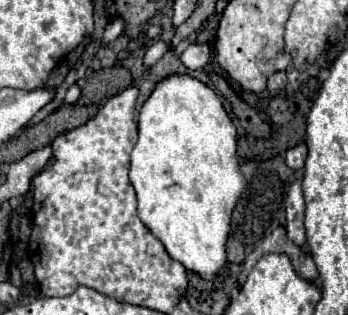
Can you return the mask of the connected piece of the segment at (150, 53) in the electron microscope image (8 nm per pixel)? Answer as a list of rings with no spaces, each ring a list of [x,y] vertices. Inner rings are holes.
[[[160,39],[160,41],[156,41],[152,47],[148,47],[148,51],[146,51],[146,55],[144,55],[144,67],[156,65],[158,59],[166,53],[166,49],[168,49],[168,45],[166,45],[164,39]]]

